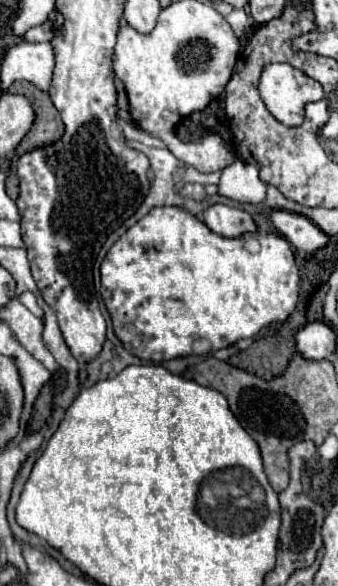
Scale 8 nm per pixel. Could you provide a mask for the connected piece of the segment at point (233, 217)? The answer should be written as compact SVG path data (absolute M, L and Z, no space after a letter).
M226 204L208 206L204 210L204 222L210 230L226 238L238 238L246 232L256 232L256 224L246 210Z

